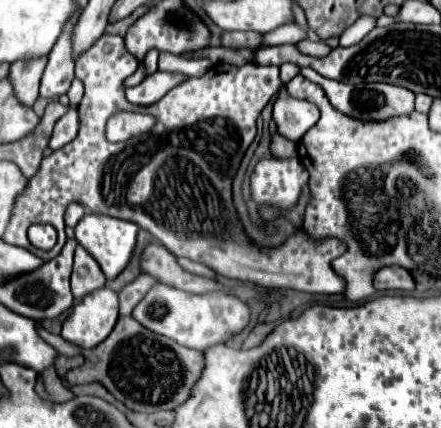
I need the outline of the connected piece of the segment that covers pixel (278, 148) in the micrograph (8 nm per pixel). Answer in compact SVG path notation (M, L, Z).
M278 133L272 137L270 149L272 149L272 155L274 155L274 157L294 157L294 155L296 155L296 143L284 139L284 137L278 135Z

